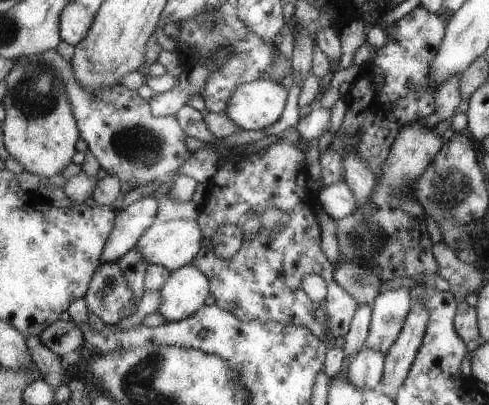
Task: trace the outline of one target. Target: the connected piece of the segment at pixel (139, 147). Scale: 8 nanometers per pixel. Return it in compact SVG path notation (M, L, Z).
M55 49L17 59L17 61L39 61L59 71L64 78L72 107L76 113L78 127L90 152L99 160L109 175L126 182L130 190L145 186L153 180L160 184L175 177L176 170L190 156L185 147L186 135L179 127L175 115L153 116L148 102L139 97L137 91L124 85L113 85L104 91L88 91L76 78L70 61L67 62Z

